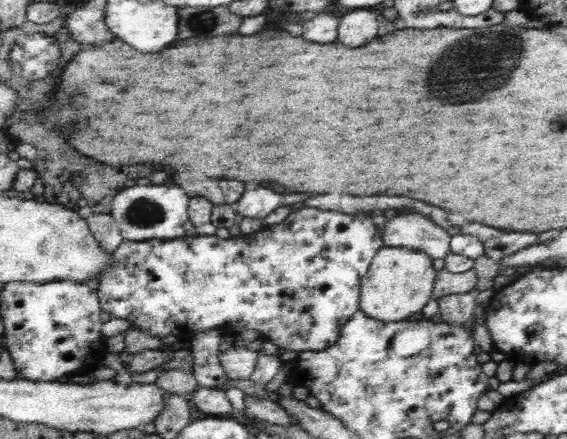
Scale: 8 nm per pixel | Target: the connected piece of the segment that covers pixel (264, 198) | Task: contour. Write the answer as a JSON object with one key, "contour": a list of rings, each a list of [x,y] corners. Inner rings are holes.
{"contour":[[[257,187],[257,189],[247,189],[243,197],[234,204],[234,208],[241,218],[265,219],[283,204],[281,201],[283,195],[265,187]]]}

